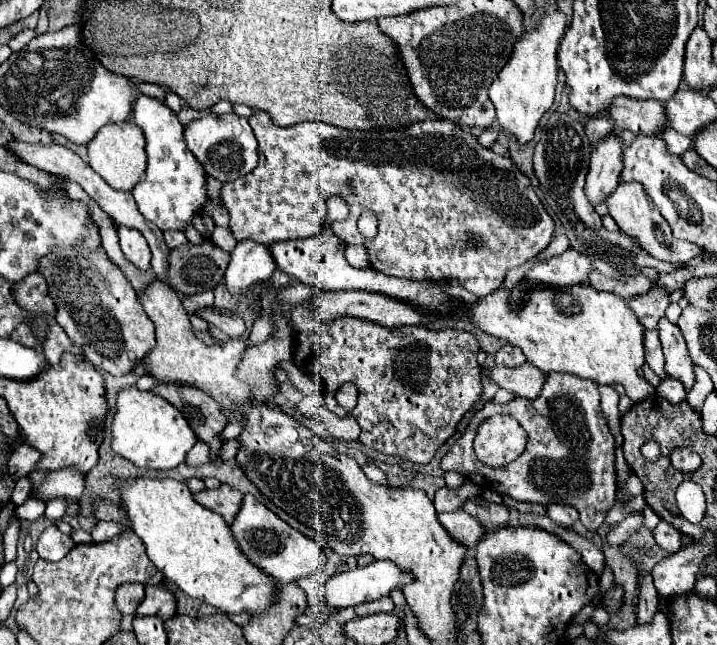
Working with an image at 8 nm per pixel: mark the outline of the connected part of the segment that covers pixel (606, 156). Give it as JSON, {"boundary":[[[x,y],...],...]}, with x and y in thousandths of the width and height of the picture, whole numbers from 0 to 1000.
{"boundary":[[[851,209],[848,216],[842,216],[828,228],[815,290],[826,321],[842,315],[845,305],[854,302],[854,296],[862,290],[865,237],[868,237],[868,212],[862,209]]]}

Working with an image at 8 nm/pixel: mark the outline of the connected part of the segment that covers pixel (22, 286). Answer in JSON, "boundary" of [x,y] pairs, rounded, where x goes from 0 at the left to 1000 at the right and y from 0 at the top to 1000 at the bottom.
{"boundary":[[[42,423],[31,436],[17,442],[17,464],[36,479],[45,491],[78,488],[75,464],[67,454],[67,439],[59,423]]]}

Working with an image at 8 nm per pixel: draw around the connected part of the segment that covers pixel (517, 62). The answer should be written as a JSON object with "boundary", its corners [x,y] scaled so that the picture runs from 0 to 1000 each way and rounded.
{"boundary":[[[775,8],[764,11],[762,26],[748,39],[750,45],[734,48],[720,67],[711,95],[695,113],[692,126],[683,132],[683,157],[692,166],[692,184],[697,197],[717,209],[725,225],[742,219],[745,203],[750,197],[753,181],[767,169],[773,157],[775,138],[775,76],[781,60],[787,57],[789,26],[775,14]]]}

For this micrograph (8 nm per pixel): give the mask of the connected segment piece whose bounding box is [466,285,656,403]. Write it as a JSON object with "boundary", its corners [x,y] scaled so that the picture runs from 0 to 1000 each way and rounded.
{"boundary":[[[792,442],[792,448],[748,448],[748,454],[736,454],[731,479],[725,479],[722,485],[711,485],[709,448],[695,448],[678,457],[664,476],[658,476],[658,485],[653,485],[650,495],[686,522],[697,522],[714,535],[722,535],[731,544],[736,563],[748,566],[756,578],[798,578],[812,588],[826,588],[834,597],[865,594],[884,625],[901,619],[915,606],[893,581],[893,572],[898,566],[898,507],[893,504],[876,470],[856,454],[831,451],[823,442]]]}

